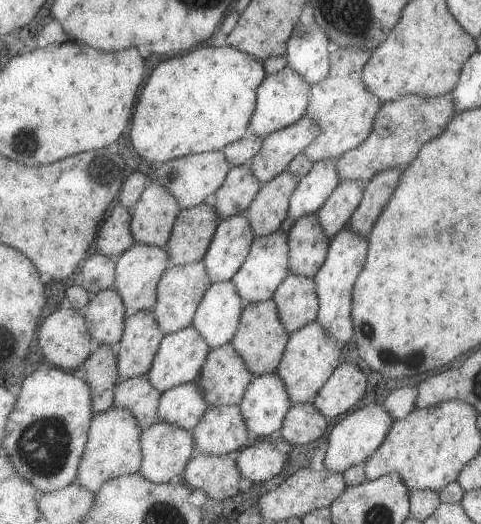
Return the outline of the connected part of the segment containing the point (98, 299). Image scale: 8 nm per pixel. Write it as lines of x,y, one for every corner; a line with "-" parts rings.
115,287
93,295
85,316
96,345
120,345
128,315
124,298

